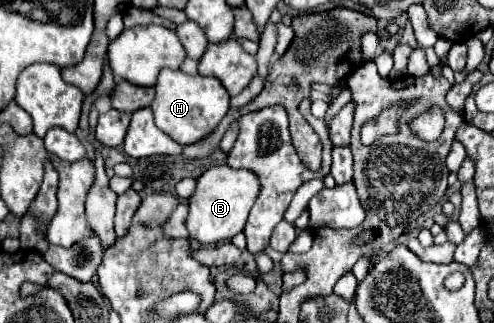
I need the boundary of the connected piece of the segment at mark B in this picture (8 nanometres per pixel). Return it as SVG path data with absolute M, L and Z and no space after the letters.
M226 164L208 168L198 178L196 192L188 204L190 212L186 218L186 226L188 226L190 238L196 238L198 242L204 242L204 244L230 240L232 236L244 230L250 208L254 206L258 194L260 194L260 180L256 174L252 174L252 170L244 170L244 168L236 170Z

